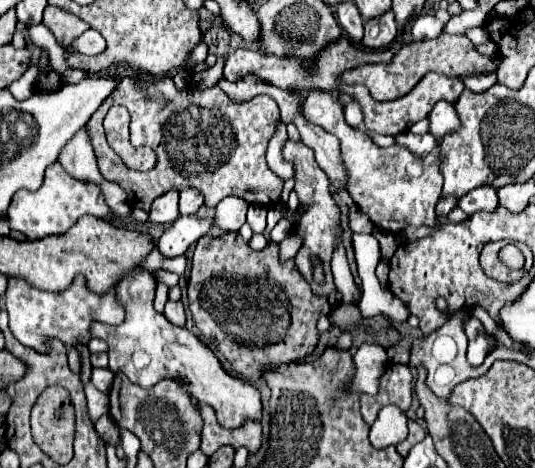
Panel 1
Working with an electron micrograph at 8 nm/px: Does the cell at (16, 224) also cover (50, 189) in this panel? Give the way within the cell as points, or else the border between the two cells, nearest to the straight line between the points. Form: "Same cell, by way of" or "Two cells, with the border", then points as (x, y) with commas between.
Same cell, by way of (30, 207)

